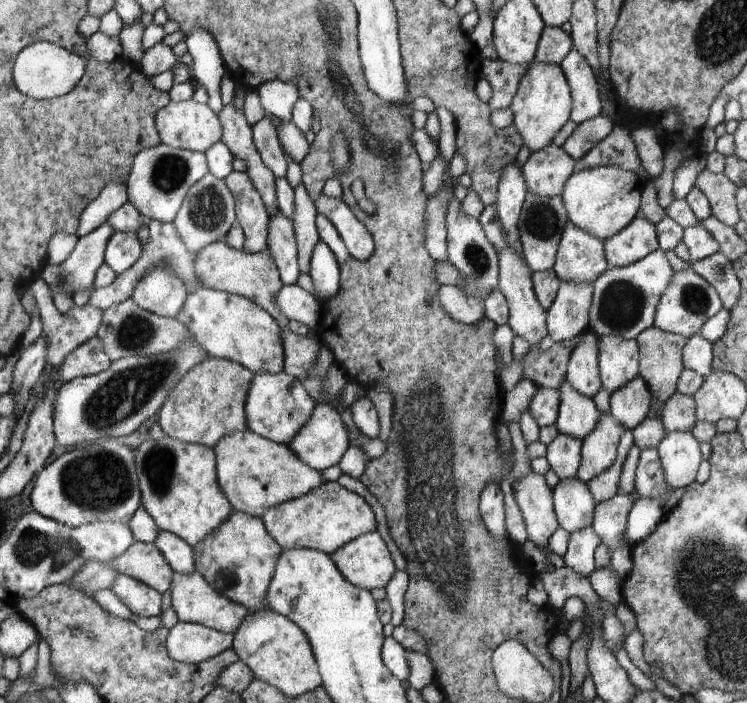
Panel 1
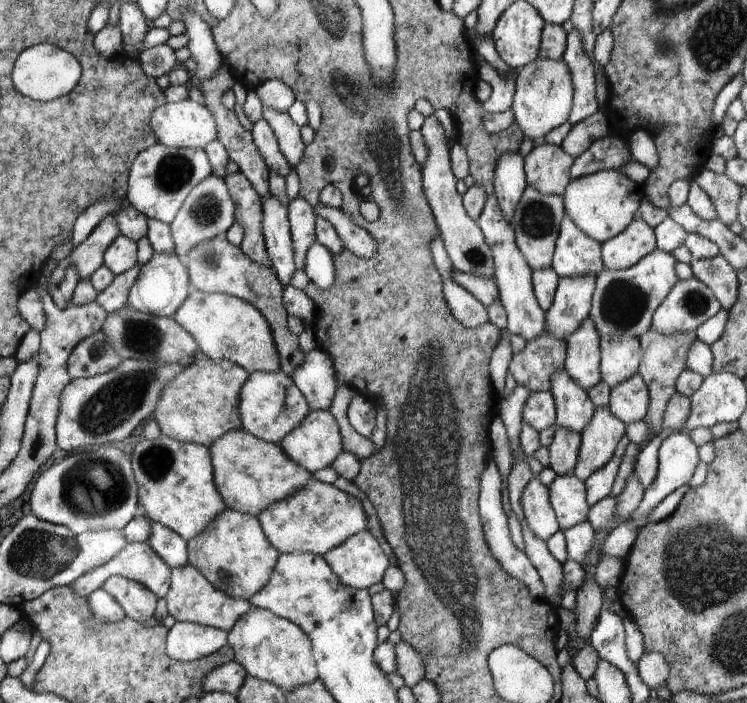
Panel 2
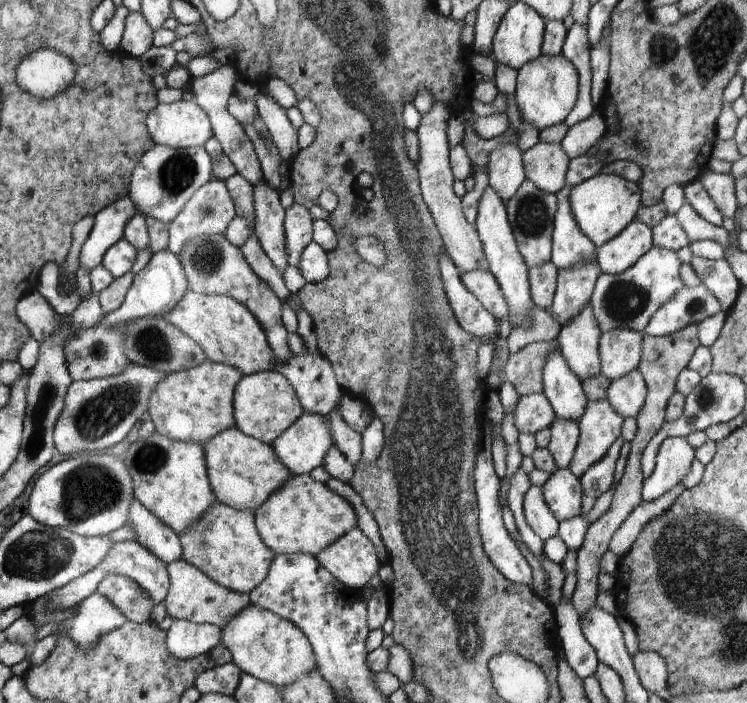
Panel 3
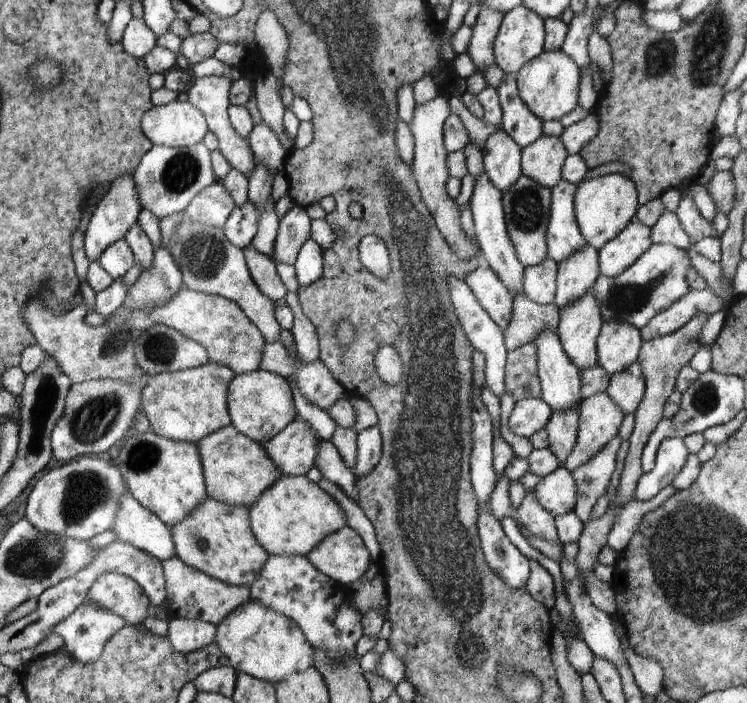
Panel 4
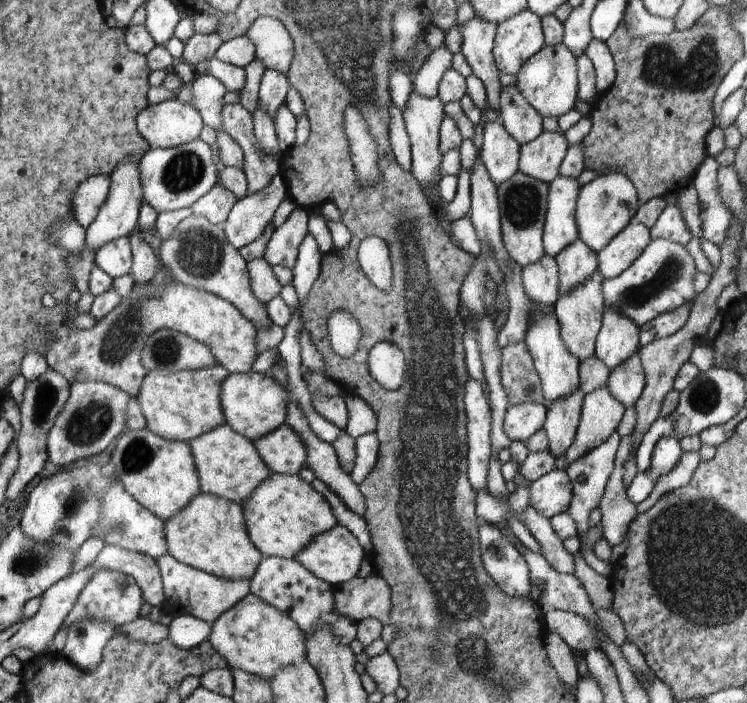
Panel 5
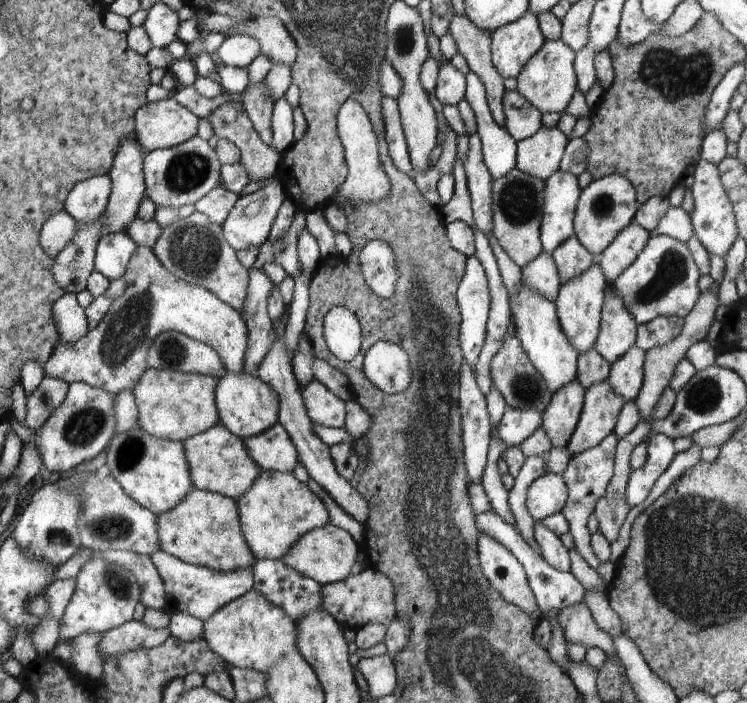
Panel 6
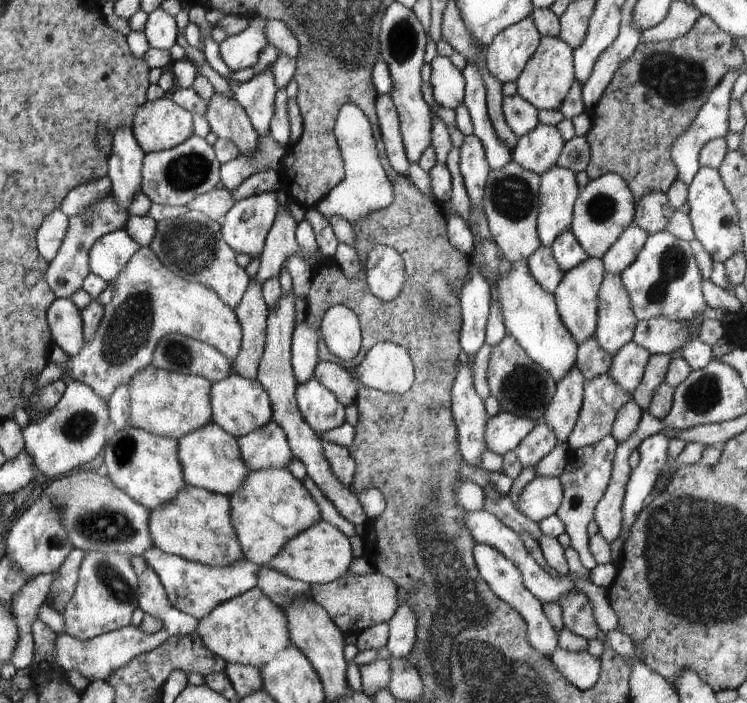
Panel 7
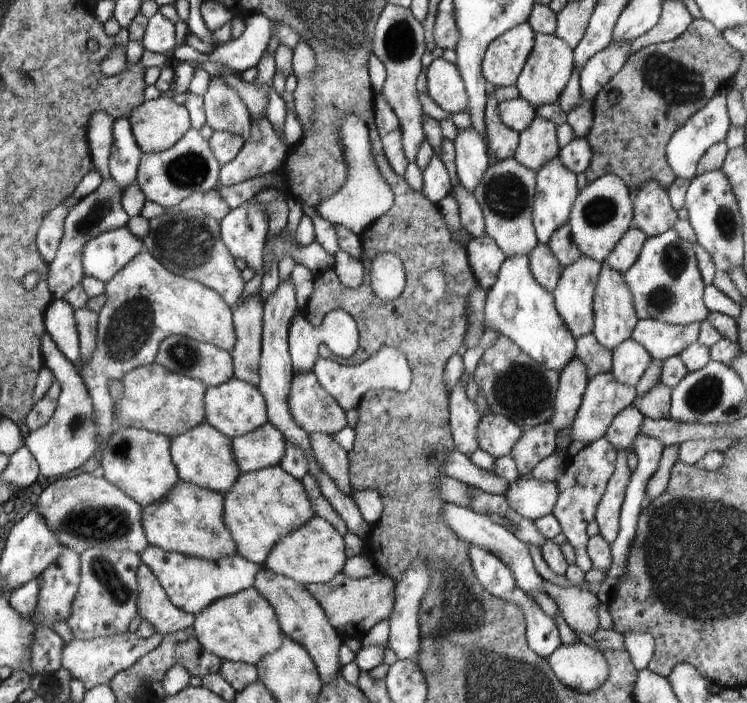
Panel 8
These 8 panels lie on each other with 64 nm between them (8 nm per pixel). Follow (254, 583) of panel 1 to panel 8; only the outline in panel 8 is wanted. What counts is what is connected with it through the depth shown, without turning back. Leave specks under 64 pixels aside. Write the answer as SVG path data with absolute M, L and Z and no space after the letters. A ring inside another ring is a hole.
M180 479L163 496L141 508L141 523L149 545L204 560L236 553L236 545L223 521L224 494Z

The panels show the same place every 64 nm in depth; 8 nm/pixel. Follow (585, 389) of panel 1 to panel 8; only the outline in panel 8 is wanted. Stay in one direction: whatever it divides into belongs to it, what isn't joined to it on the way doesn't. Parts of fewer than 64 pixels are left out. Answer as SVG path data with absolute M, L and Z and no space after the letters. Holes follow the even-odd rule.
M580 255L572 264L563 267L558 284L552 291L555 307L570 332L577 339L579 336L592 332L593 329L593 298L597 283L597 276L601 269L601 262Z

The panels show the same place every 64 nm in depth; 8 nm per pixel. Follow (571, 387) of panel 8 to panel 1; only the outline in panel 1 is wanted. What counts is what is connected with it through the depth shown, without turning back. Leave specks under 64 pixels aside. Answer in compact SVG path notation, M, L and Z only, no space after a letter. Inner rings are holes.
M559 433L547 446L546 461L560 480L576 478L582 461L582 440Z

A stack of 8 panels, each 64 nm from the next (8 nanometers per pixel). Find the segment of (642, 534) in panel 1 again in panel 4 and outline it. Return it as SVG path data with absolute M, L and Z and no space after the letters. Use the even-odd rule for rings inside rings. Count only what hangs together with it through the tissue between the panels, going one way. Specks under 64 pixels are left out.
M680 437L664 439L655 452L654 468L638 479L634 488L634 499L645 501L654 498L662 488L671 484L689 454Z

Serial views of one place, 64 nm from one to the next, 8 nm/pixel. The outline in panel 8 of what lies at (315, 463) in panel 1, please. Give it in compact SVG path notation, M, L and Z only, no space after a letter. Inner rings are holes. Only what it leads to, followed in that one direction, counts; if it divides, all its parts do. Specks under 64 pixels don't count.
M268 422L231 440L235 463L240 473L278 465L285 451L285 436Z

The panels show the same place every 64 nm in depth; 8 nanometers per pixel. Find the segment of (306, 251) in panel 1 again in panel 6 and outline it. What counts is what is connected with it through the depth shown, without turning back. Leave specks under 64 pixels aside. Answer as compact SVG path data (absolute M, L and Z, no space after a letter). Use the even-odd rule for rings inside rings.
M297 210L288 232L275 243L266 241L258 251L252 269L262 269L263 264L274 260L284 268L288 275L297 277L301 264L297 253L297 238L306 229L305 212Z

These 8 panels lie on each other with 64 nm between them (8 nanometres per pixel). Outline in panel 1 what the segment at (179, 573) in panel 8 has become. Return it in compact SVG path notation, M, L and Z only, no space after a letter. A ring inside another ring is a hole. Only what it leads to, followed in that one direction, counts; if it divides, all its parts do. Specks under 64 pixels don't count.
M197 571L194 574L175 574L170 592L172 592L172 608L174 608L179 622L196 623L233 635L240 628L242 620L249 615L244 606L230 602L215 592Z

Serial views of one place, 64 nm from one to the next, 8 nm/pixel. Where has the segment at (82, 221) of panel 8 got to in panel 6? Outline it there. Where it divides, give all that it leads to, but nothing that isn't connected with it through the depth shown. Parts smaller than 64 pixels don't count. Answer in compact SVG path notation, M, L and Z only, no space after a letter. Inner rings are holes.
M100 217L92 218L86 222L75 222L75 229L70 242L53 258L50 269L51 273L56 272L56 280L65 294L77 295L86 288L87 278L94 270L95 248L103 233L104 227Z

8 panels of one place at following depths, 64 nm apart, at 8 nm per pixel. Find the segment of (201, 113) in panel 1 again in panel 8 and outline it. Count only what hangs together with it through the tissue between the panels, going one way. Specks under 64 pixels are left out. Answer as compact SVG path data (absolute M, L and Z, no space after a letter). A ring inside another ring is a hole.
M167 94L145 100L131 112L128 122L143 153L172 148L191 128L188 109Z

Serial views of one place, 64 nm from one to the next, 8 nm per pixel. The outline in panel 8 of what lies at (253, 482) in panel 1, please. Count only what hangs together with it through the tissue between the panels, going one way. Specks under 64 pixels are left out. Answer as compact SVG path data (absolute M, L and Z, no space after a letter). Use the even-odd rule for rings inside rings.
M206 422L197 424L178 436L170 437L169 453L179 478L214 492L228 492L240 474L233 457L231 440Z

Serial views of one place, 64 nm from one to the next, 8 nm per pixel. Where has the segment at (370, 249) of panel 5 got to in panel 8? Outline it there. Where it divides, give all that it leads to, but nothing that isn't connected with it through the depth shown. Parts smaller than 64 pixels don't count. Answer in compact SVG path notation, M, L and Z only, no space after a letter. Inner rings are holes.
M379 253L373 258L370 270L372 290L385 301L394 300L404 290L403 262L394 253Z

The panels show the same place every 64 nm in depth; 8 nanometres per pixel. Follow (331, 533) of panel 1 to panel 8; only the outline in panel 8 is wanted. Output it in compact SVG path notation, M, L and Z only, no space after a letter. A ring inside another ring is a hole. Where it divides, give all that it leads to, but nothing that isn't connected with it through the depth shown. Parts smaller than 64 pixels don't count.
M272 465L240 473L224 494L223 521L230 531L236 551L252 564L262 566L276 541L316 516L301 481L282 467Z

